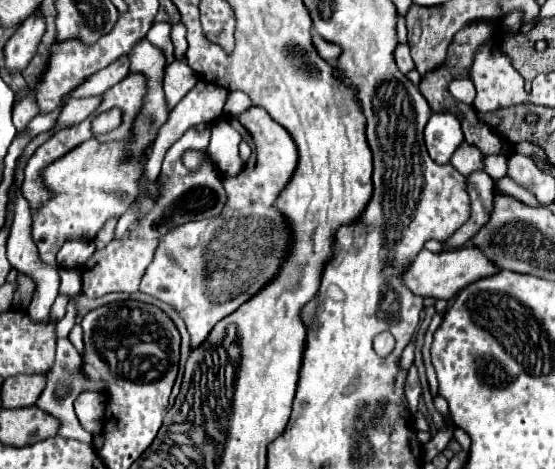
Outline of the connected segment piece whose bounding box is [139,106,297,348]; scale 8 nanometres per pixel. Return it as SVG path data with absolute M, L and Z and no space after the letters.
M257 106L233 116L237 130L239 124L253 154L243 170L225 182L227 206L213 220L189 222L165 238L139 286L141 292L153 294L177 308L191 334L191 348L201 344L213 324L237 310L239 304L249 300L277 272L277 264L285 256L285 244L289 244L289 228L285 228L281 214L273 212L273 200L297 166L293 138Z

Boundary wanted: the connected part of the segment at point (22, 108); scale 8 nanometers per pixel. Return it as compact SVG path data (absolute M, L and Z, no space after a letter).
M29 94L21 102L17 102L15 108L13 108L13 124L17 126L17 132L25 130L25 126L29 124L29 120L33 116L37 116L37 106L35 106L35 100L33 100L33 94Z

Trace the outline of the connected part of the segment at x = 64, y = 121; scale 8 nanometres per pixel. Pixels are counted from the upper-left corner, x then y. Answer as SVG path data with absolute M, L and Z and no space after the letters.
M95 96L95 98L71 98L63 106L63 110L61 110L61 114L59 114L53 128L69 128L69 126L73 126L77 122L83 122L97 108L99 102L101 102L101 96Z

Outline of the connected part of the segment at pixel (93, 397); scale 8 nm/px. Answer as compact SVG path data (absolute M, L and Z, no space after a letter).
M83 392L75 400L77 418L79 418L81 426L91 434L99 434L101 432L103 404L105 404L105 400L101 400L99 392Z

